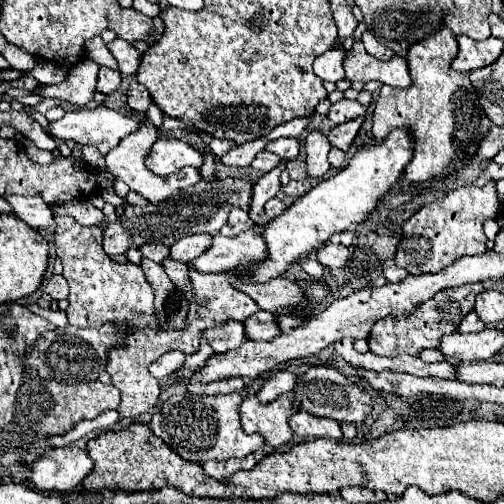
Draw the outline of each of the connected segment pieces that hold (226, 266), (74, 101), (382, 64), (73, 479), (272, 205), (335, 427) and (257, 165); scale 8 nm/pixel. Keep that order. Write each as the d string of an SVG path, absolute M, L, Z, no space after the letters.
M258 227L236 237L212 237L212 245L204 255L192 261L200 271L234 271L268 259L268 245Z
M82 59L80 65L72 67L66 79L58 85L40 85L38 95L44 99L60 99L76 107L84 107L94 101L96 89L96 73L100 65L92 59Z
M356 41L350 51L346 51L344 57L344 71L348 81L380 81L390 87L406 89L412 85L412 79L408 75L408 63L404 57L392 57L390 61L378 61L372 59L362 41Z
M58 447L46 451L34 461L32 481L42 491L74 491L86 475L92 473L94 461L80 447Z
M276 197L266 203L266 215L268 215L268 219L278 217L280 213L284 213L284 209L286 209L286 205L280 199L276 199Z
M296 411L290 417L290 427L294 429L294 433L306 441L314 439L314 437L332 437L332 439L342 439L342 431L340 431L340 423L326 419L326 417L316 417L310 415L306 411Z
M260 151L260 153L254 157L254 161L252 161L252 167L254 167L256 171L264 171L264 173L272 171L272 169L278 167L278 165L280 165L280 157L278 157L278 155L272 155L270 151Z

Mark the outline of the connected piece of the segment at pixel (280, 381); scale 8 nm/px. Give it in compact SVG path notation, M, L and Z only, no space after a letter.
M282 369L282 371L276 371L274 375L270 375L264 381L264 387L258 391L256 397L258 397L260 403L272 403L278 395L292 391L294 385L296 385L296 375Z

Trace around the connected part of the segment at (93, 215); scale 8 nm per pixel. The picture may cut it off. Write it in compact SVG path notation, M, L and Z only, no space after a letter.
M76 199L74 203L62 203L62 205L52 205L54 215L72 215L76 221L82 225L100 225L104 215L100 209L92 205L90 199Z

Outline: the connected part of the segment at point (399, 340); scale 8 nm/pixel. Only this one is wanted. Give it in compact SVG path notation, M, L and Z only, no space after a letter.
M468 283L468 285L460 285L460 287L448 287L448 289L442 289L440 293L436 293L432 299L420 303L416 307L416 311L410 313L408 317L402 315L402 317L380 319L372 327L370 337L368 337L370 351L376 353L376 355L382 355L382 357L398 357L398 355L414 355L416 357L426 347L436 349L440 335L458 331L460 319L474 309L474 299L482 291L484 291L482 283Z

